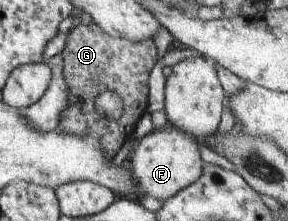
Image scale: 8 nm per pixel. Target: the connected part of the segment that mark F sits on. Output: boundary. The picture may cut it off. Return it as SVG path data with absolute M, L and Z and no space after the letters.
M174 126L150 131L135 142L132 156L133 179L139 185L140 196L148 195L158 200L168 200L177 192L196 182L203 173L204 161L200 157L200 141Z

